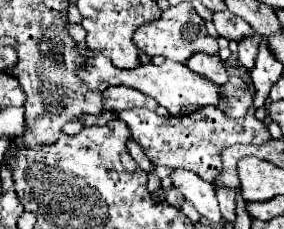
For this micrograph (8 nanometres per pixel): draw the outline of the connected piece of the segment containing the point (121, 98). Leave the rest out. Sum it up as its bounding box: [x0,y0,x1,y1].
[80,86,158,126]

